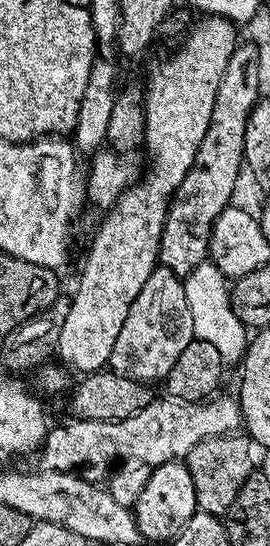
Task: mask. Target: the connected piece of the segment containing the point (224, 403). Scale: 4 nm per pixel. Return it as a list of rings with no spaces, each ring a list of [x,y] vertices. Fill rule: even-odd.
[[[223,394],[203,402],[163,399],[153,399],[152,404],[125,420],[73,419],[72,424],[49,427],[48,436],[38,449],[39,467],[46,471],[75,473],[83,464],[142,462],[155,466],[187,458],[190,450],[194,450],[194,446],[206,438],[218,438],[241,431],[244,415],[239,399],[232,397],[231,400]]]

